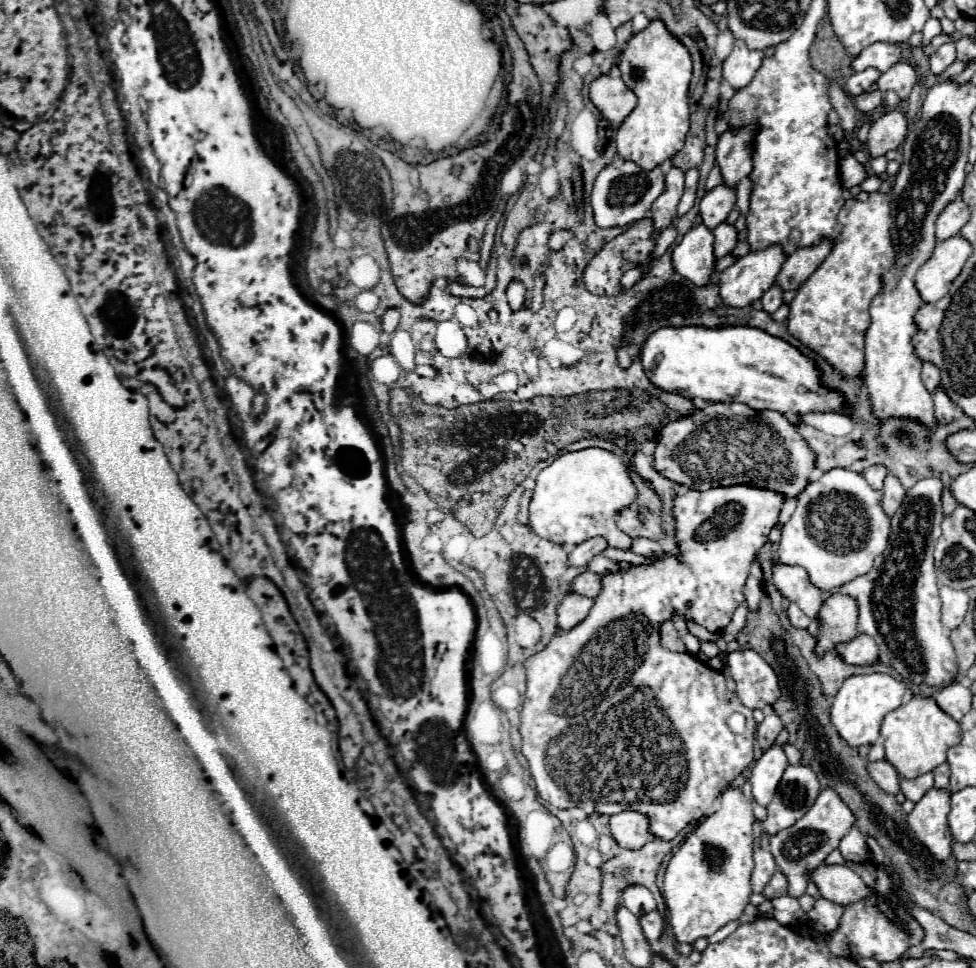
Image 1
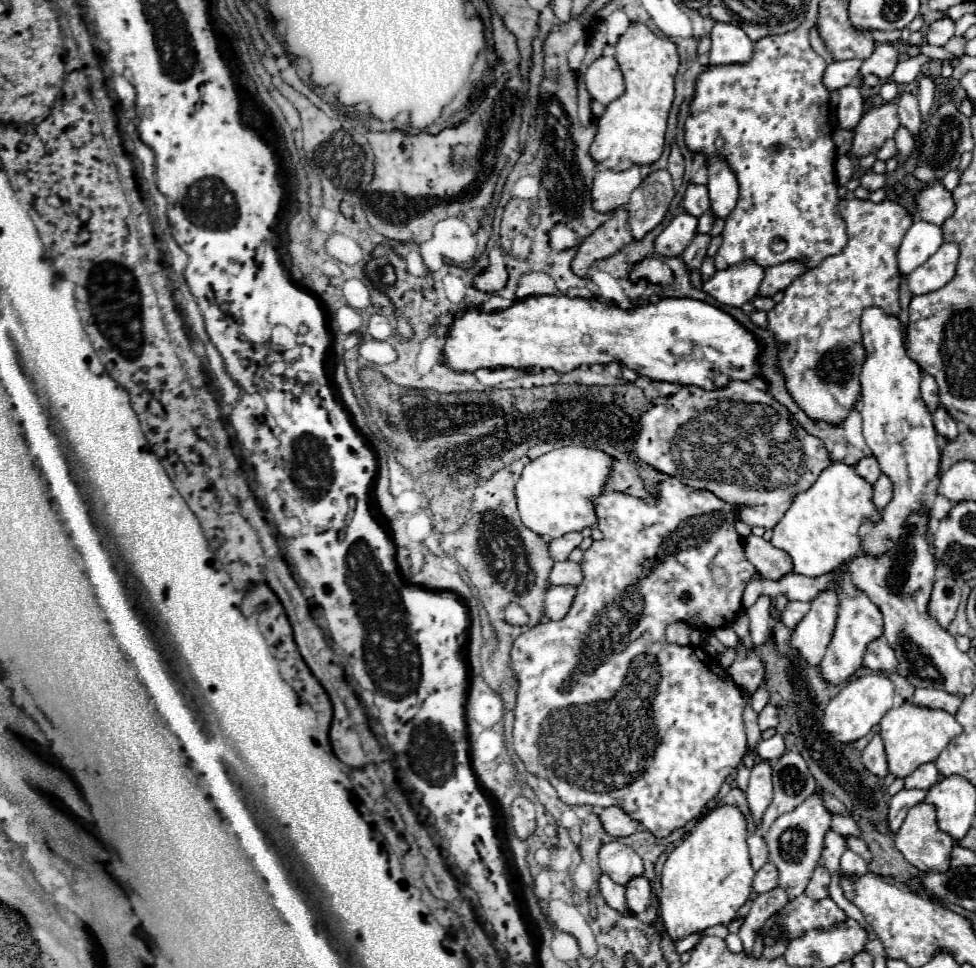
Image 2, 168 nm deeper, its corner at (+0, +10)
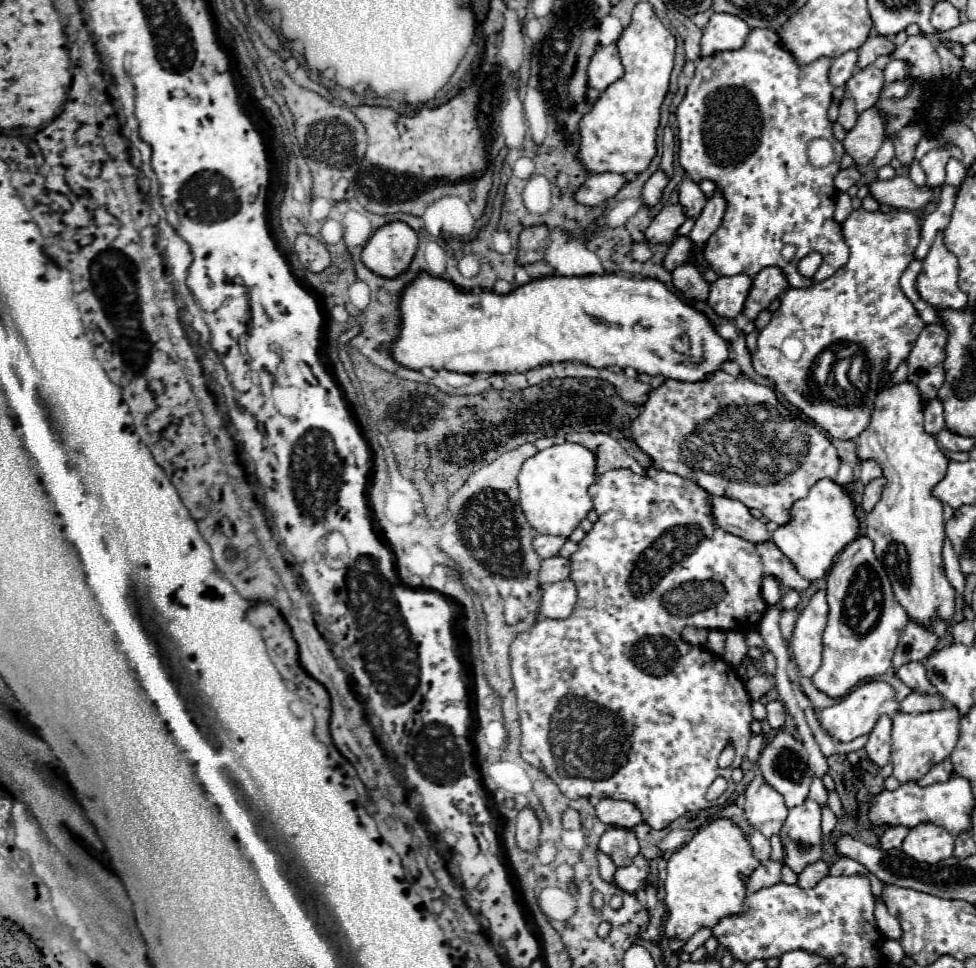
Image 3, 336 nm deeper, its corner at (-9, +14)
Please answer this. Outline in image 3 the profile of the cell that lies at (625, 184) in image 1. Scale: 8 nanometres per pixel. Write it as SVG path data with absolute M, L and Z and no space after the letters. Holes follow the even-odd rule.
M589 174L589 178L573 192L575 202L585 206L599 206L613 198L627 182L621 174Z

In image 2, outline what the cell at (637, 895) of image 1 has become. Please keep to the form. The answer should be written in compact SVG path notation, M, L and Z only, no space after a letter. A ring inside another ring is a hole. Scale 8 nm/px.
M608 842L600 848L600 868L606 876L610 876L616 884L626 886L630 880L644 874L642 858L628 846L620 842Z

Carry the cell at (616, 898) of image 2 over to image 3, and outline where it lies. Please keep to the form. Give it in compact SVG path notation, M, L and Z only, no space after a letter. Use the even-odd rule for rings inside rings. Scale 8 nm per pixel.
M597 850L597 862L599 862L599 874L603 880L613 882L611 874L615 874L615 864L611 862L611 858L607 854L603 854L601 850Z

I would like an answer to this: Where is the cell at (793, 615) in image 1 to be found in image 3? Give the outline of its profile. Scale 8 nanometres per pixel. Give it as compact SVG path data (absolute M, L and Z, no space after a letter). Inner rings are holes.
M783 610L781 612L781 620L779 620L779 628L781 628L781 634L785 640L791 638L791 630L795 626L795 618L797 618L797 612L795 610Z

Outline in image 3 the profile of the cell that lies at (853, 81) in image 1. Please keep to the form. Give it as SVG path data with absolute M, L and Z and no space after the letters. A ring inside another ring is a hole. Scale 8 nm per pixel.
M853 50L841 54L839 58L833 60L831 68L829 68L829 80L833 86L843 86L843 82L847 82L847 78L851 78L851 74L855 72L855 62L857 62L857 54Z

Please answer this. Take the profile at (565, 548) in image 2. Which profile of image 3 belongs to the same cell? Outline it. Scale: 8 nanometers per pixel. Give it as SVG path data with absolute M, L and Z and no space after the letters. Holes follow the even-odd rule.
M535 536L533 548L541 558L551 558L561 550L563 542L565 542L563 536Z

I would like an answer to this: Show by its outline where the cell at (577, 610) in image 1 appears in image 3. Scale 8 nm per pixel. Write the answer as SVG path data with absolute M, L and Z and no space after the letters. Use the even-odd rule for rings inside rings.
M561 580L547 584L541 590L541 602L539 602L539 614L545 618L567 618L575 606L577 590L571 580Z

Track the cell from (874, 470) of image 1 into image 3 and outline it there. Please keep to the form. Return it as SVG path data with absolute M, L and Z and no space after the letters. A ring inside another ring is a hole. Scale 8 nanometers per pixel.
M871 460L861 462L861 476L859 476L861 484L869 484L871 480L879 478L881 474L883 474L883 472L879 470L879 464L877 464L877 462L871 462Z

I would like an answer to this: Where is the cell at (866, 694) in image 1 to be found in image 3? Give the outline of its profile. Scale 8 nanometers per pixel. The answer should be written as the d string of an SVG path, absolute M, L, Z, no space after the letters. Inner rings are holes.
M881 680L863 682L855 690L851 690L847 696L843 696L841 700L837 700L833 706L829 706L829 708L825 708L825 710L819 712L821 726L837 742L851 742L853 738L859 738L859 736L869 734L873 730L875 722L879 720L879 706L885 700L891 700L893 696L895 696L895 690L887 682L881 682Z

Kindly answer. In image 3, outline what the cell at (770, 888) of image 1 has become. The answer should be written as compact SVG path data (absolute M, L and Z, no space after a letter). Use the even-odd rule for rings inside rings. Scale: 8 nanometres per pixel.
M765 862L759 868L755 868L749 876L747 876L747 894L753 894L755 890L773 886L775 882L781 880L781 862Z

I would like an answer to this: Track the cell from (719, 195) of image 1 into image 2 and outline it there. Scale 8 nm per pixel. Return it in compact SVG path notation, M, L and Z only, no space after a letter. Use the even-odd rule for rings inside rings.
M690 184L684 196L684 208L686 212L690 212L692 216L702 216L704 212L710 210L710 198L708 198L708 188L706 186L698 186L698 184Z

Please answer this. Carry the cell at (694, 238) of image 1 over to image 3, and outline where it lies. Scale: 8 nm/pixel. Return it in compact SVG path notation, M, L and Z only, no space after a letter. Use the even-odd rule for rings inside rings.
M669 204L665 206L655 220L649 224L649 228L645 230L645 238L651 244L663 244L663 242L673 242L675 238L675 230L683 224L685 214L683 208L679 204Z

